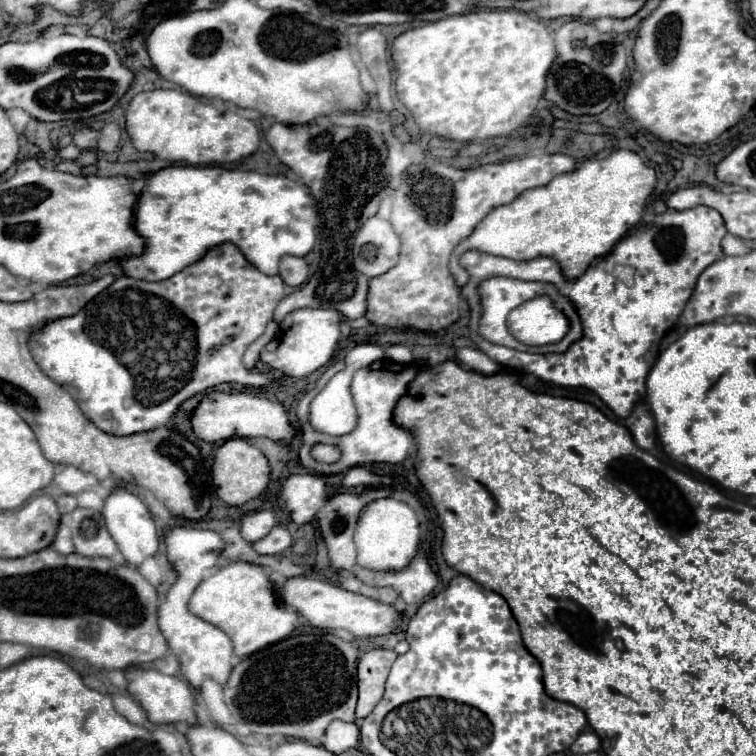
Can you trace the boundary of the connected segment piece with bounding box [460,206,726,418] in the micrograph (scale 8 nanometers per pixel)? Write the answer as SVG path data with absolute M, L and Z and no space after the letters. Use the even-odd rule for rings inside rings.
M696 206L680 212L668 210L658 214L652 224L636 228L632 234L624 236L606 258L590 264L588 270L574 282L564 278L558 262L552 258L516 262L482 252L466 252L460 258L460 264L470 274L468 284L462 288L462 296L470 304L470 340L504 368L534 374L540 380L558 386L588 388L596 392L618 418L628 418L634 406L646 400L646 376L658 358L658 344L662 336L676 326L678 316L694 292L700 272L724 256L720 248L720 240L724 236L724 220L714 208ZM660 248L668 248L668 254L660 252ZM622 264L636 268L632 286L626 286L612 274L614 266ZM496 274L518 280L552 282L578 308L584 326L582 340L574 342L564 354L528 354L484 340L478 334L480 298L476 294L476 286L484 278Z

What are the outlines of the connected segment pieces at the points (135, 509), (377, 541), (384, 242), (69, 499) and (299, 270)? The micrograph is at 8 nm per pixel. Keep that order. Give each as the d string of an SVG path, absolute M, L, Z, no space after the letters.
M126 488L112 490L112 494L104 502L102 514L104 514L106 528L108 528L110 536L118 544L118 550L124 554L124 558L126 558L128 564L140 566L148 556L154 556L156 554L156 550L158 550L156 526L154 526L154 520L152 520L150 510L146 508L146 504L136 494L128 492Z
M380 498L370 502L360 518L354 532L354 544L358 548L358 564L376 572L402 570L410 564L420 548L420 524L414 510L394 498Z
M374 216L374 218L366 220L364 226L358 230L352 254L354 254L354 268L368 278L376 278L376 276L380 276L396 266L398 254L400 254L400 238L392 230L390 222Z
M58 496L58 498L56 498L56 504L58 504L58 508L60 508L60 512L62 512L62 514L72 512L74 508L78 508L76 496Z
M282 256L280 258L280 278L288 286L300 286L308 278L308 264L298 256Z

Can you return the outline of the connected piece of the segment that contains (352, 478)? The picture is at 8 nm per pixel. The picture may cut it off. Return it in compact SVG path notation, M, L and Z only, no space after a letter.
M354 466L344 474L342 486L344 488L354 488L354 486L362 486L362 484L378 486L378 484L390 484L390 482L392 482L390 476L378 476L372 470L368 470L366 466Z

